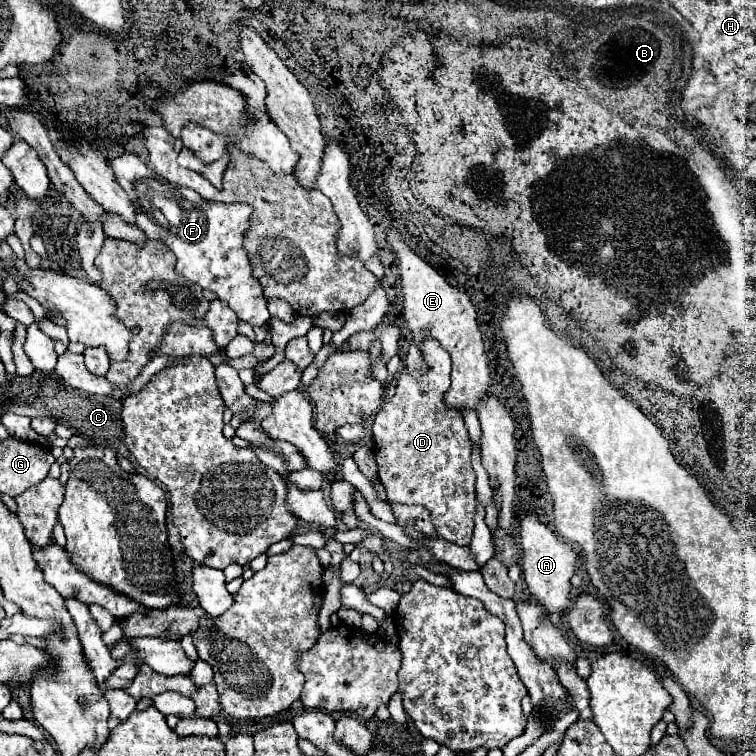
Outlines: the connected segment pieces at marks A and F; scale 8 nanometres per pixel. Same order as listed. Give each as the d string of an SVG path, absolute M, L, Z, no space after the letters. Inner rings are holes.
M529 512L519 520L519 542L523 550L523 578L527 582L529 592L539 600L539 604L547 610L547 614L551 612L561 614L571 604L569 580L575 574L575 560L577 560L575 550Z
M125 152L117 158L113 158L111 168L115 172L115 180L119 182L119 186L129 194L131 202L135 204L135 216L137 216L135 226L147 238L159 240L175 252L175 256L179 260L175 266L175 272L183 274L187 280L199 284L201 288L215 292L219 296L219 300L229 304L229 308L237 314L239 320L243 320L251 326L265 326L267 320L271 318L269 310L267 310L267 300L263 296L263 286L251 274L249 258L243 248L243 238L251 226L253 208L249 204L223 204L223 202L205 200L191 188L183 188L183 186L177 186L177 184L171 184L171 182L159 178L159 174L155 174L155 170L147 168L147 164L131 152Z

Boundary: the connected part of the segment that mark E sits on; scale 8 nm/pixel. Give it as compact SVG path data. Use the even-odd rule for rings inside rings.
M391 228L387 230L387 242L393 248L399 260L399 274L401 274L401 288L405 296L405 310L403 316L417 336L427 324L431 326L429 336L437 338L441 346L451 354L453 372L451 372L451 388L445 394L445 404L451 408L473 408L477 402L489 392L489 366L487 354L483 350L483 338L477 326L475 308L469 296L455 286L451 286L437 270L433 270L423 258L413 254L407 244L403 244L401 236Z

